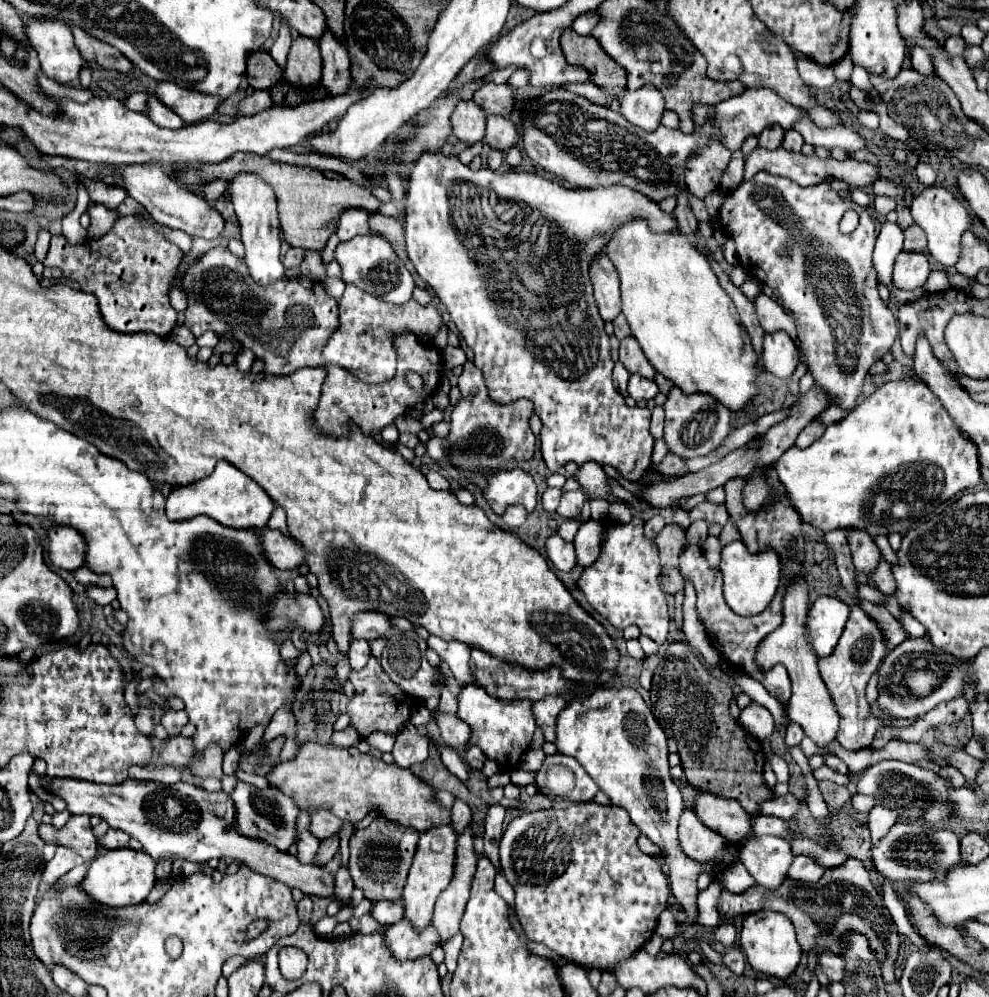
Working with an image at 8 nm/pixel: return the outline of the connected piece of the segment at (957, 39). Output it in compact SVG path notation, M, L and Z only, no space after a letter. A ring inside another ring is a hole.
M951 36L951 38L947 38L945 40L945 50L949 52L949 54L963 54L963 50L965 50L965 40L961 38L961 36Z

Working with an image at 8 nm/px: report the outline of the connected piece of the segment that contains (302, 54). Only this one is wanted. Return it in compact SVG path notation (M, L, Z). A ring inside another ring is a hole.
M305 36L293 40L285 64L285 80L293 86L305 88L321 82L323 58L319 54L319 42Z

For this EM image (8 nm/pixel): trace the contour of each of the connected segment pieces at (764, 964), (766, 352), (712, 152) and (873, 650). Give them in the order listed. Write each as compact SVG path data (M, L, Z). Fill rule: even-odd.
M767 908L749 912L743 920L739 942L741 942L741 948L747 956L747 962L751 964L751 968L755 972L775 976L779 980L789 980L791 974L795 972L795 968L799 966L801 946L797 944L795 928L793 928L791 920L781 916L779 912L773 912L773 910L767 910Z
M785 332L763 336L763 364L777 378L789 378L799 364L799 350Z
M713 140L709 148L701 148L693 160L687 162L687 186L689 192L697 198L705 198L707 194L715 192L721 184L721 176L731 160L731 152L721 148L721 142Z
M851 606L851 614L849 614L849 620L841 634L841 640L837 642L837 648L833 650L831 656L819 660L821 678L833 698L835 708L841 718L839 730L837 730L837 740L847 750L859 750L859 748L871 746L875 734L883 726L889 724L885 718L877 718L871 714L869 702L865 698L865 686L867 686L869 678L873 676L873 672L877 670L883 656L885 656L885 642L883 642L881 630L859 606Z

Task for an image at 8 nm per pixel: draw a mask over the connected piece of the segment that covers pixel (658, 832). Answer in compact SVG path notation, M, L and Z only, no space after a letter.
M601 688L587 698L573 698L557 718L555 744L561 754L573 756L587 770L587 774L611 798L613 806L629 812L631 822L641 830L641 834L667 850L667 856L663 856L661 862L665 864L673 896L679 904L683 904L687 914L687 920L679 924L679 930L689 932L689 937L701 932L701 926L695 924L697 878L701 872L705 872L713 880L717 872L739 860L739 852L731 852L727 846L723 846L709 862L703 864L687 858L681 852L677 822L685 806L679 788L669 776L667 736L639 692L633 688Z

